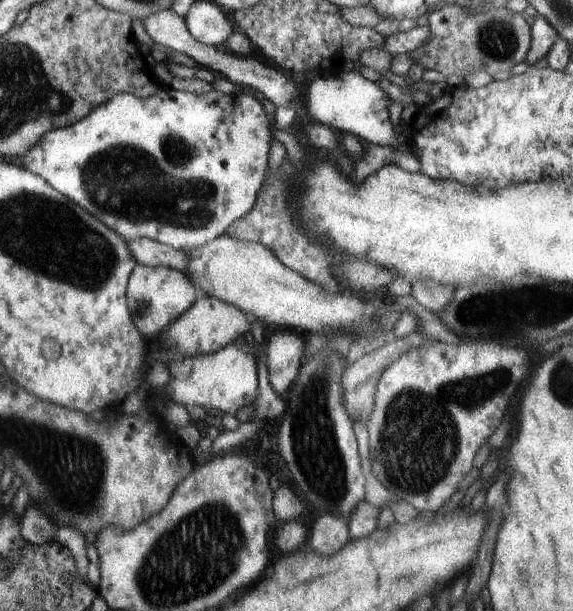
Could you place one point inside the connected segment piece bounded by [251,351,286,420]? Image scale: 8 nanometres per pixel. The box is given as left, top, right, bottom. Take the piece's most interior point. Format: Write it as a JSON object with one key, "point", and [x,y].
{"point":[267,404]}

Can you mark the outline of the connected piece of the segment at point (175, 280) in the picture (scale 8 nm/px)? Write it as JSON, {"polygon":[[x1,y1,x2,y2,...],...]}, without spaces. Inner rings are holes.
{"polygon":[[136,263,127,282,127,307,136,328,152,341,195,303,194,294,194,285,182,271]]}

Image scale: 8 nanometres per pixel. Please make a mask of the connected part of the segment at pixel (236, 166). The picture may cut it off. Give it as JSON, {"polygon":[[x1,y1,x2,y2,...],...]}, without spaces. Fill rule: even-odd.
{"polygon":[[163,85,149,97,140,98,132,93,114,95,110,100,94,107,83,119,73,125,45,132,33,147,22,155,22,164,32,174,41,176,54,190,73,200,124,240,146,237,175,248,177,251,189,251,191,248,205,245,217,236,226,233,230,224,244,218,252,210,262,183,267,177,268,154,270,154,270,146,274,140,272,128,274,128,274,122,270,122,260,101,249,93,231,95,212,90,198,95]]}

